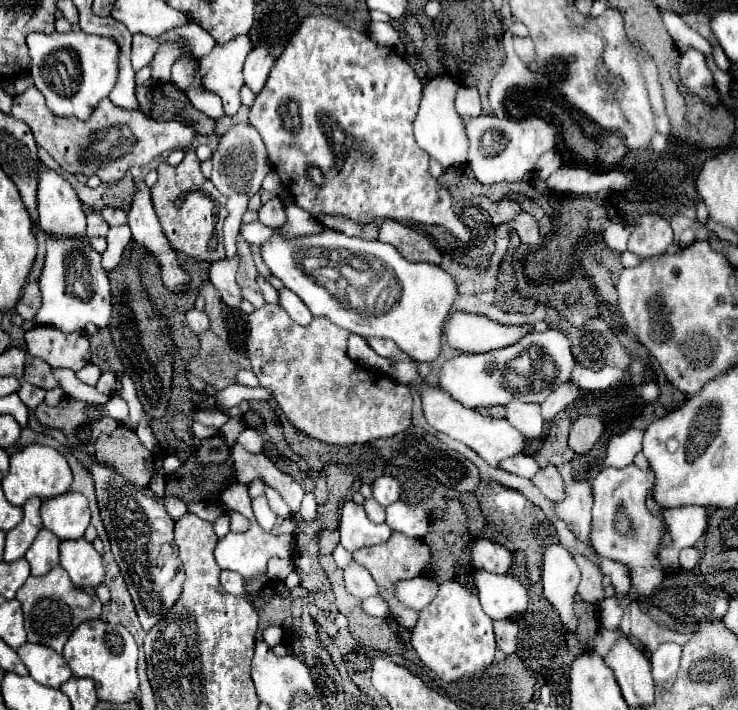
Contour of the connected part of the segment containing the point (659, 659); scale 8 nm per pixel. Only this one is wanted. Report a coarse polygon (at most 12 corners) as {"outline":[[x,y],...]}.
{"outline":[[664,643],[652,653],[652,677],[672,687],[682,647]]}

